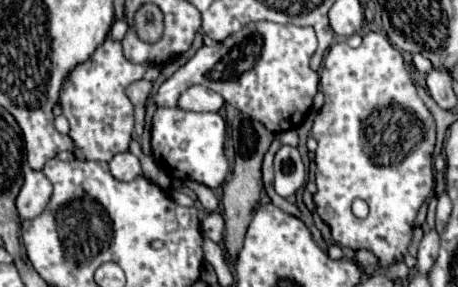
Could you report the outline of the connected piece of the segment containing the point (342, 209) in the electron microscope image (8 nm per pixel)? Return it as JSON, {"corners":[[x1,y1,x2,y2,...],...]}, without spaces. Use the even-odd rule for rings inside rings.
{"corners":[[373,31,363,35,363,43,357,49,351,49,345,41,329,49,321,69,321,91,325,93,325,103,319,109,311,129,311,135,317,141,317,213,325,223,329,223,335,243,339,243,341,247,351,247,355,251,371,249,379,257,381,265,401,261,411,241,417,211,435,187,431,159,435,147,435,119,417,95,415,83,405,69,401,53,389,43,385,35],[357,197,369,205,369,215,365,219,357,219,351,213,351,203]]}

